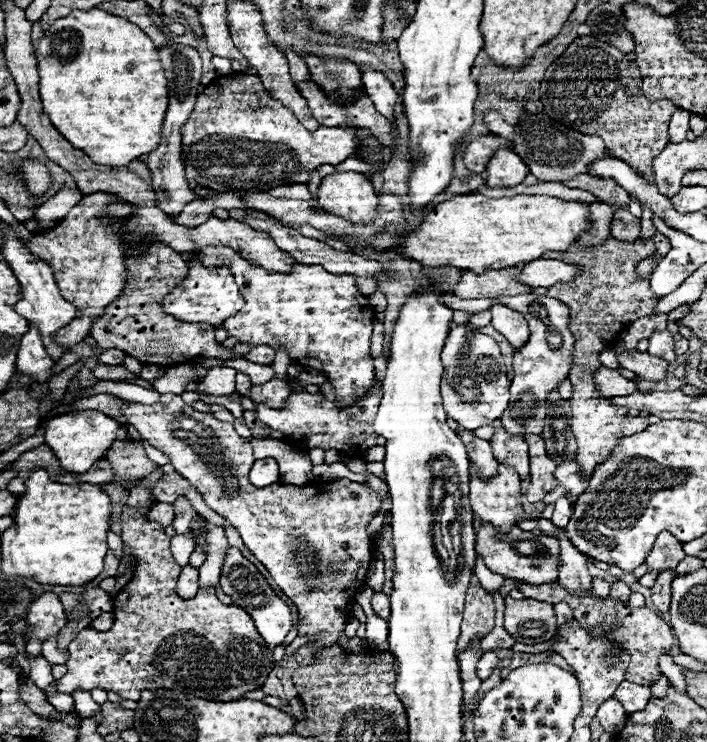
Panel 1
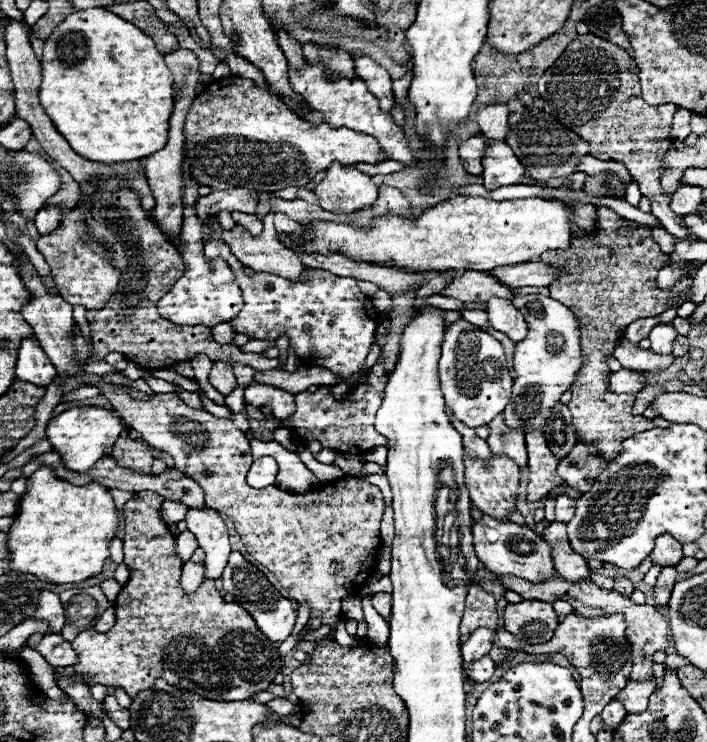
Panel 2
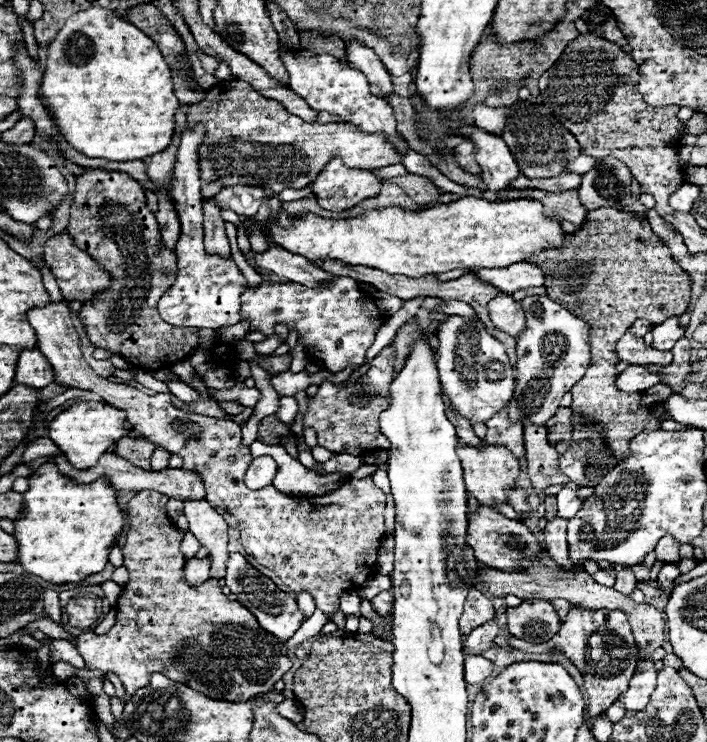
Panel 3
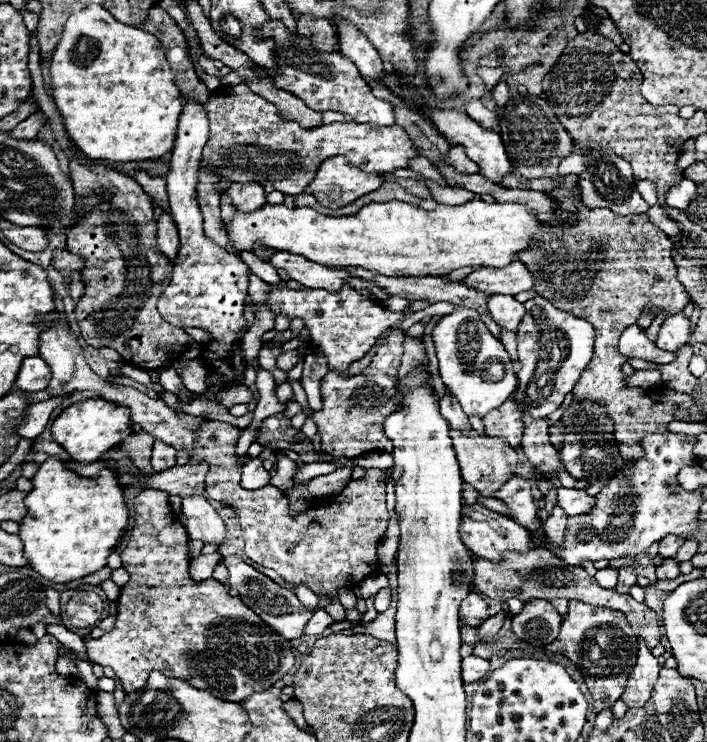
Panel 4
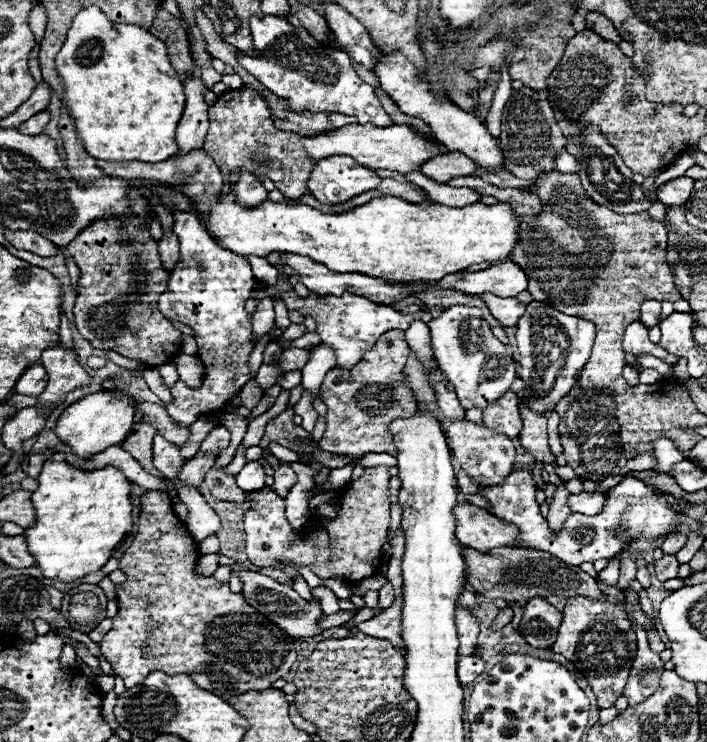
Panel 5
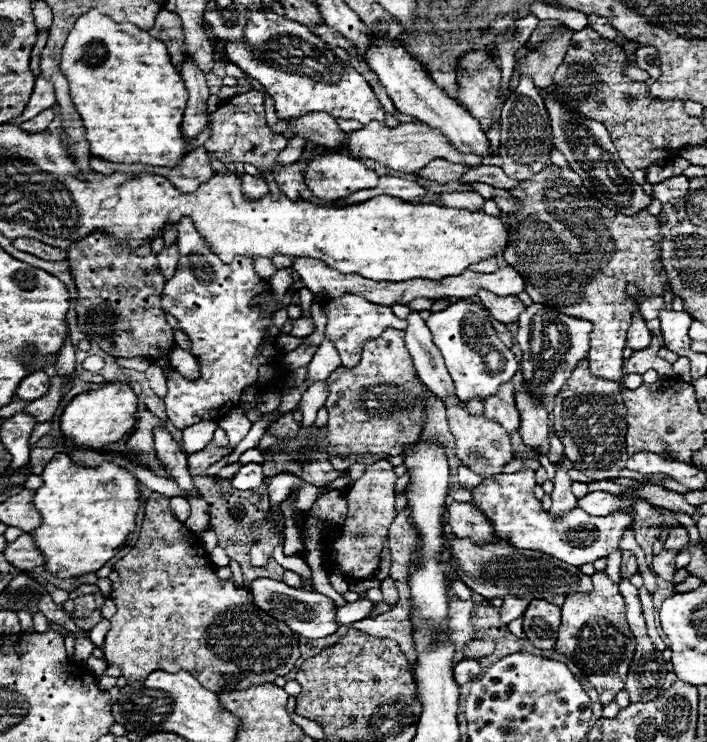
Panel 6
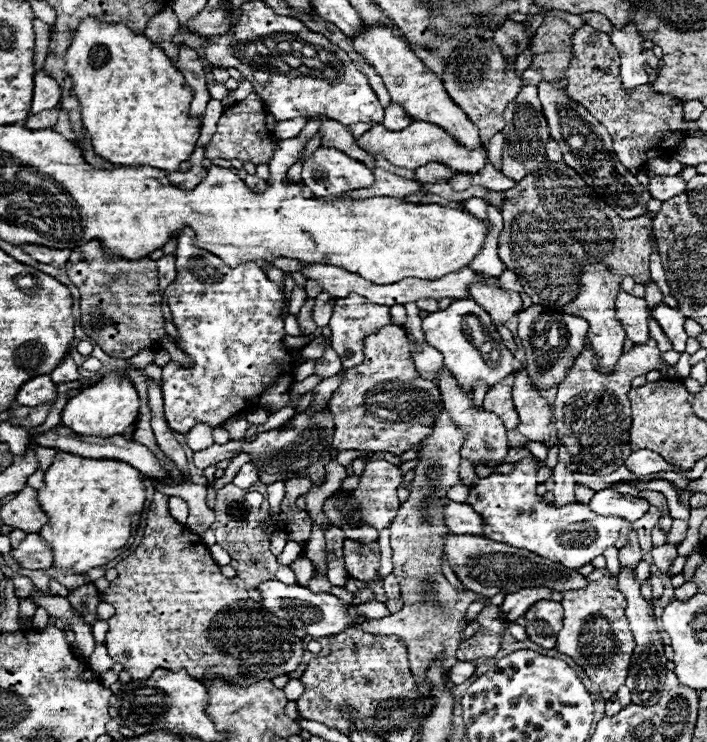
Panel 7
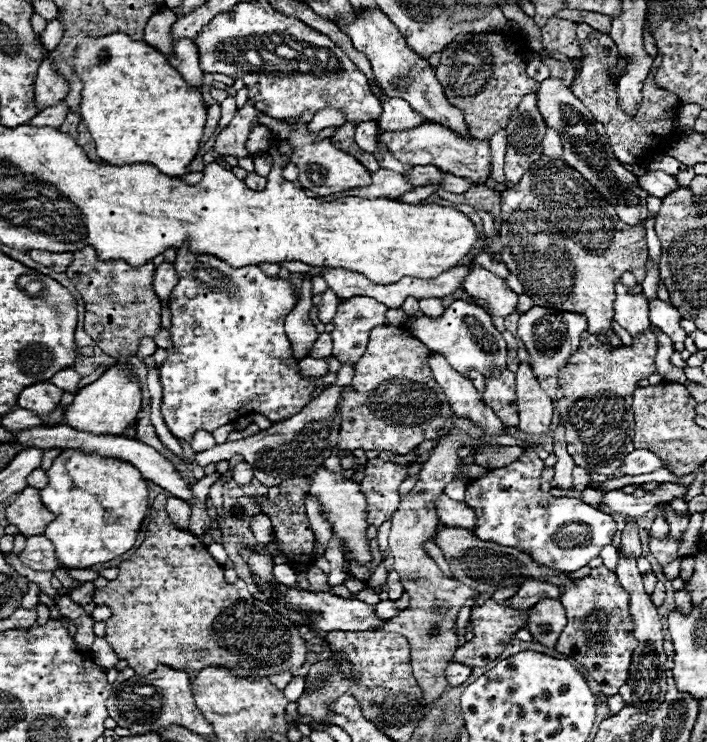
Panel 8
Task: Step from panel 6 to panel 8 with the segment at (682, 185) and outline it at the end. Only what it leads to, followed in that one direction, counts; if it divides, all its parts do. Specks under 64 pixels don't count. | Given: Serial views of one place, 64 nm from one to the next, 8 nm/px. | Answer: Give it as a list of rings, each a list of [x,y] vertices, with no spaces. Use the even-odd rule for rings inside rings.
[[[646,172],[644,176],[638,178],[638,184],[650,196],[656,196],[656,198],[664,198],[664,196],[672,194],[676,188],[680,188],[676,178],[670,174],[664,174],[664,172]]]

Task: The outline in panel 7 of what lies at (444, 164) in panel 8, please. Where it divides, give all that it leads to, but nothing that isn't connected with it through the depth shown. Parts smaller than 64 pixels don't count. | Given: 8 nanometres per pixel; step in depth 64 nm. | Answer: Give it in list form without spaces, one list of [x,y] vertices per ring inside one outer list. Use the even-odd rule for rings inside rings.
[[[414,120],[410,126],[406,126],[404,130],[398,130],[398,132],[386,130],[382,124],[372,124],[372,128],[368,132],[364,132],[360,138],[356,138],[356,144],[362,146],[370,156],[384,156],[386,160],[390,160],[390,164],[394,164],[398,168],[408,168],[408,170],[416,170],[428,162],[442,162],[458,172],[476,174],[486,166],[484,148],[466,150],[442,128],[428,124],[428,122],[418,122],[418,120]]]

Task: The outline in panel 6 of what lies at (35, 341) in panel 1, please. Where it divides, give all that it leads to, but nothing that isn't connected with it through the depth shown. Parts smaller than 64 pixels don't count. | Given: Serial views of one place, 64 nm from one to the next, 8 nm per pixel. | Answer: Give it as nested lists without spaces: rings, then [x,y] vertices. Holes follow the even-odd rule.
[[[38,370],[38,372],[32,372],[30,376],[26,376],[20,386],[16,388],[16,396],[20,400],[38,400],[40,396],[44,396],[48,392],[48,384],[50,384],[50,378],[44,370]]]

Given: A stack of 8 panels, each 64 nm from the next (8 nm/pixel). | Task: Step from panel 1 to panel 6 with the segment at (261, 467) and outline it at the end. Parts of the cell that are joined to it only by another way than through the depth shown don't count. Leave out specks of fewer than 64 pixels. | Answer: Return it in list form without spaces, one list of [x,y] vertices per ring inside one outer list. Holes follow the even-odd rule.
[[[256,462],[244,464],[240,472],[232,478],[232,486],[238,490],[254,490],[260,484],[264,484],[264,474],[262,474],[262,466]]]

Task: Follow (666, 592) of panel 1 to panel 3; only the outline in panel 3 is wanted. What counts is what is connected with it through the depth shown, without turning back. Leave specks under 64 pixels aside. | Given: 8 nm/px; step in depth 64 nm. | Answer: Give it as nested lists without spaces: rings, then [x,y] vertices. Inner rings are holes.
[[[664,564],[660,574],[658,574],[658,584],[660,584],[660,590],[662,590],[662,596],[668,598],[668,594],[672,592],[674,588],[674,580],[680,576],[680,570],[676,568],[676,564]]]

